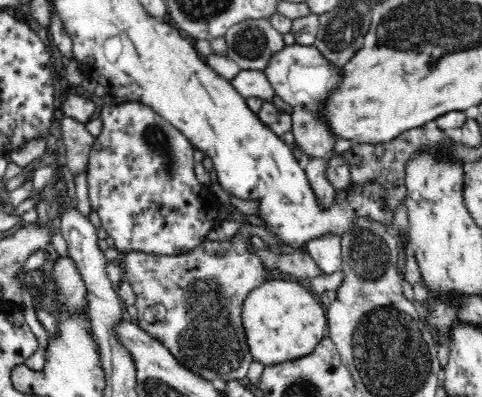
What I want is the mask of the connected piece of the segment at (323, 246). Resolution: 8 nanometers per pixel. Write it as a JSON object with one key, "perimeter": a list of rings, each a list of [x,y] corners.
{"perimeter":[[[326,232],[307,243],[305,250],[319,266],[323,275],[328,276],[341,270],[344,263],[341,254],[341,239],[342,237],[338,234]]]}

